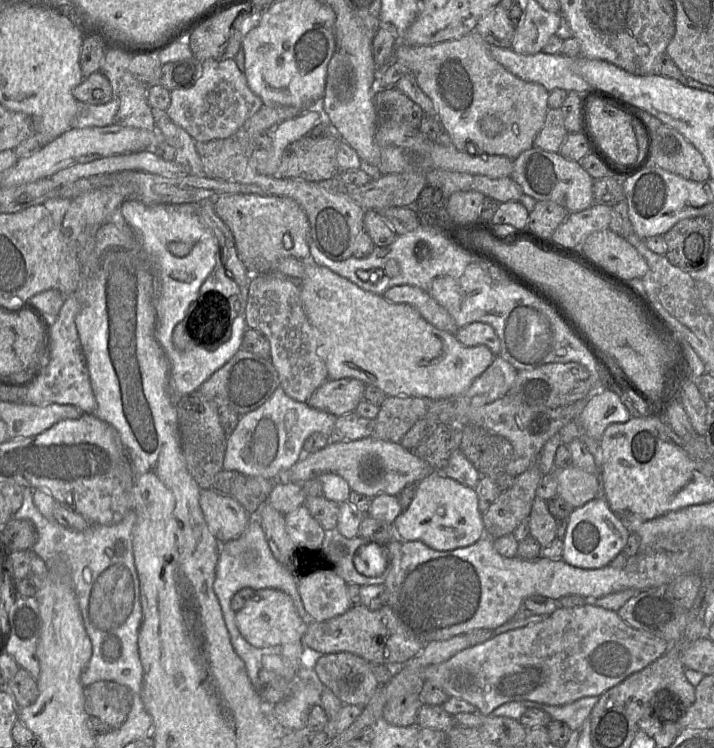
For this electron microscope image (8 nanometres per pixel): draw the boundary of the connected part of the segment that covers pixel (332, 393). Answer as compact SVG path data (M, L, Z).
M355 378L327 379L306 403L336 417L355 412L363 400L366 384Z

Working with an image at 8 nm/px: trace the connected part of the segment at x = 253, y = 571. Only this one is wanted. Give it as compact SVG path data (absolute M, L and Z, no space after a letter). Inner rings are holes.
M250 514L245 531L237 539L220 543L219 545L219 558L213 583L214 593L219 601L231 644L237 655L243 660L247 674L257 691L260 689L258 674L263 668L261 663L262 650L251 645L241 635L236 625L236 612L231 608L231 600L234 594L244 587L250 587L254 590L263 588L278 589L292 598L298 612L304 616L304 606L297 589L296 574L297 570L287 569L273 556L257 514Z

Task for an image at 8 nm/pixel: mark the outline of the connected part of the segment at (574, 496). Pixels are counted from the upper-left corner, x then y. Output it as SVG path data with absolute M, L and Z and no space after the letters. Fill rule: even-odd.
M571 466L555 470L558 482L558 496L574 509L598 497L599 481L595 474Z

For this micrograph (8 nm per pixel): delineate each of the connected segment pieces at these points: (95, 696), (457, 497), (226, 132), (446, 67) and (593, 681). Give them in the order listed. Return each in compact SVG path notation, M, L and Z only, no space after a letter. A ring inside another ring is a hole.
M114 681L94 682L85 687L84 694L87 714L99 718L112 730L123 725L133 704L132 690Z
M432 472L416 484L416 491L409 507L395 519L393 527L396 538L421 541L438 551L470 546L485 534L475 490L440 472Z
M206 59L202 62L201 76L192 87L170 91L170 105L165 114L195 142L207 142L231 136L262 106L262 100L250 90L244 73L239 71L234 59Z
M473 31L458 39L452 39L432 45L410 46L405 43L399 42L394 49L394 56L395 61L398 61L401 64L405 65L414 74L418 86L431 99L438 121L441 122L445 130L448 132L452 144L457 150L467 151L471 154L500 155L515 159L522 152L534 146L534 139L537 133L542 129L546 119L547 111L549 110L549 92L543 85L536 82L525 81L504 68L498 61L496 61L492 57L488 49L488 43L484 41L477 32ZM488 116L498 116L504 123L504 129L497 136L489 137L481 129L481 122Z
M591 604L571 608L559 606L543 621L498 634L446 661L427 666L422 671L422 679L439 686L449 697L472 704L482 716L490 716L497 707L508 702L533 701L561 706L583 697L599 697L661 657L669 645L660 637L629 626L616 611Z

